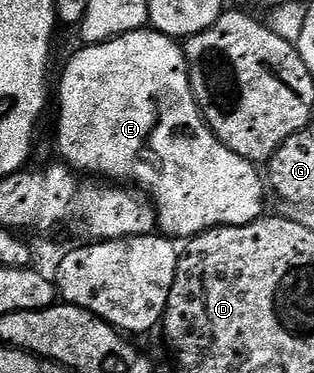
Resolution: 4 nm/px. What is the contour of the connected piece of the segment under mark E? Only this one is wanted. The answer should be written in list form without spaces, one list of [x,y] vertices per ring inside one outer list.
[[[142,29],[80,49],[82,51],[70,57],[61,75],[57,147],[61,150],[60,158],[68,166],[89,177],[128,181],[144,191],[157,208],[160,234],[177,241],[188,241],[213,227],[238,227],[262,218],[265,191],[267,195],[262,172],[260,175],[254,164],[227,149],[213,136],[193,96],[182,44],[174,36]]]

